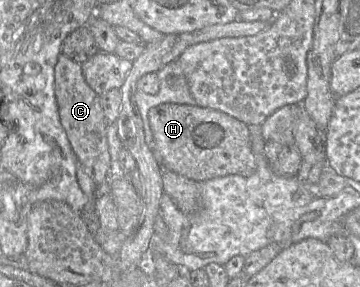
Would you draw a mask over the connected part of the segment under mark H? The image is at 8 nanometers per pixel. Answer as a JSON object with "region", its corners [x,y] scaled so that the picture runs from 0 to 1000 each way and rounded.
{"region":[[[456,359],[414,383],[422,519],[453,592],[542,631],[631,610],[700,613],[714,592],[692,439],[608,383],[550,366]]]}

